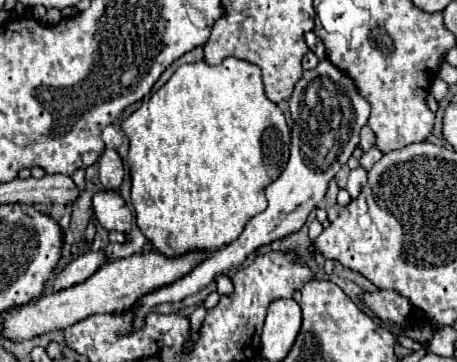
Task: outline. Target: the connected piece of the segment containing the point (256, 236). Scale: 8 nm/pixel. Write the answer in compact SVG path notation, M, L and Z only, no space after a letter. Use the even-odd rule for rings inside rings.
M323 59L313 71L305 71L297 81L289 99L289 109L293 119L291 157L275 183L265 189L265 197L269 201L267 209L249 219L237 241L209 255L189 275L141 297L135 303L135 325L143 325L143 317L151 311L173 313L181 307L203 303L203 299L215 291L215 279L219 275L227 275L233 267L239 267L257 247L299 231L305 225L307 215L317 207L319 201L323 201L329 181L359 147L359 131L363 125L367 125L371 105L359 95L355 81L345 71L337 69L329 59Z

